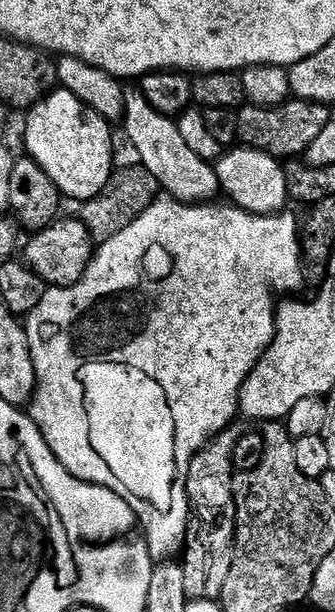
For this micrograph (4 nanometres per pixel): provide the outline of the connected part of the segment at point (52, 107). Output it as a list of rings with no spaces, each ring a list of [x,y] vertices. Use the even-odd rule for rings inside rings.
[[[60,87],[28,110],[26,117],[29,117],[25,121],[25,145],[29,148],[26,149],[28,156],[33,157],[35,163],[39,163],[43,171],[47,171],[47,175],[51,175],[55,187],[59,187],[62,198],[69,200],[70,197],[71,200],[77,201],[76,203],[84,203],[99,195],[103,187],[107,187],[115,172],[110,122],[104,121],[95,111],[91,111],[91,107],[79,103],[79,99],[71,95],[71,91]]]

